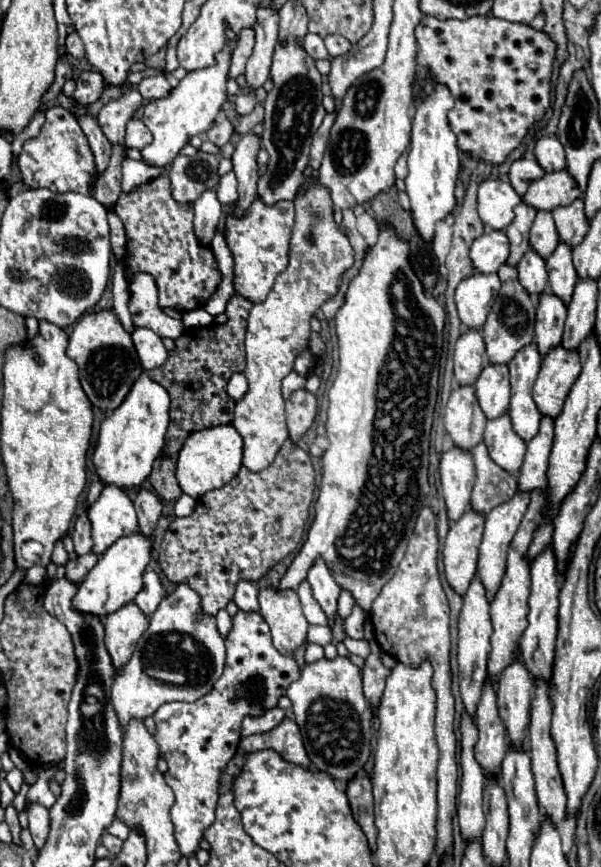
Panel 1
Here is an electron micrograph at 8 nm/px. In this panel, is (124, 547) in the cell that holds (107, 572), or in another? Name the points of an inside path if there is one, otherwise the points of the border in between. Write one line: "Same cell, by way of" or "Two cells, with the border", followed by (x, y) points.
Same cell, by way of (114, 558)

